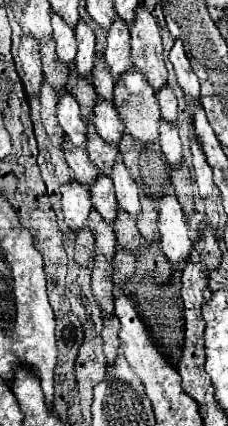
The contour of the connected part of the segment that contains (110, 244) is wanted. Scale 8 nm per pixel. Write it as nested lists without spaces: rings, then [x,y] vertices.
[[[92,208],[90,218],[86,222],[86,226],[92,230],[94,238],[96,238],[96,248],[102,256],[106,256],[108,262],[114,260],[114,252],[116,252],[116,234],[110,226],[106,226],[106,222],[102,222],[102,216]]]

